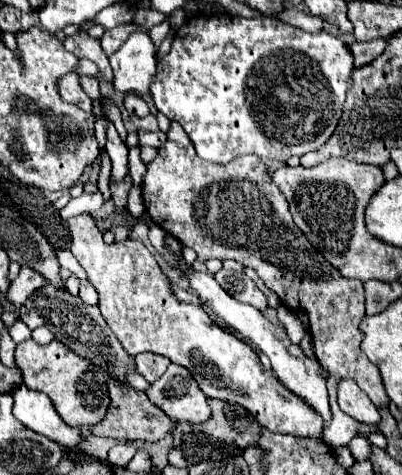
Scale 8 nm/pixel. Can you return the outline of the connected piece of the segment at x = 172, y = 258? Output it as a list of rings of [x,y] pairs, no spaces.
[[[165,233],[161,235],[149,235],[149,241],[151,245],[155,247],[155,251],[167,261],[169,267],[173,267],[187,283],[189,287],[201,297],[201,301],[221,319],[225,321],[229,327],[233,327],[237,333],[241,333],[245,339],[249,339],[255,347],[259,347],[259,351],[263,351],[269,361],[271,361],[271,367],[273,367],[273,373],[275,377],[283,383],[285,389],[289,389],[293,395],[297,395],[301,401],[305,401],[321,419],[323,419],[323,431],[329,427],[331,423],[331,407],[329,407],[329,397],[327,397],[327,389],[325,389],[325,379],[319,375],[319,361],[317,359],[311,359],[303,353],[301,345],[299,343],[293,343],[285,329],[283,327],[275,327],[273,323],[269,323],[259,309],[255,307],[249,307],[247,303],[241,303],[237,299],[233,299],[229,293],[225,293],[221,289],[221,285],[215,281],[213,275],[205,273],[205,271],[197,271],[193,265],[187,265],[185,259],[175,253],[173,249],[167,247],[165,243]]]

